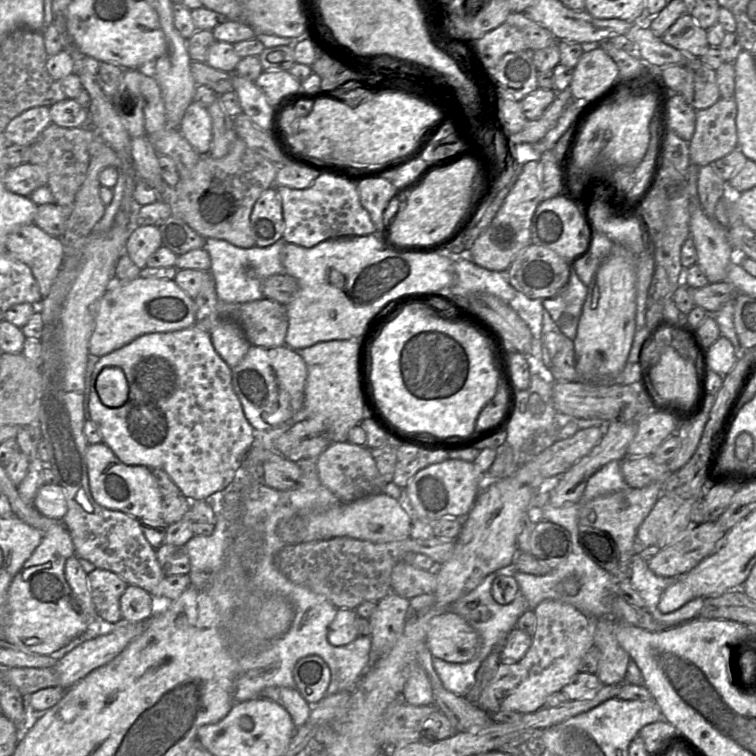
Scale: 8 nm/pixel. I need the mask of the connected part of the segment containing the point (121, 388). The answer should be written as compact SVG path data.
M105 368L97 378L96 388L102 403L108 407L118 408L127 401L128 383L120 368Z

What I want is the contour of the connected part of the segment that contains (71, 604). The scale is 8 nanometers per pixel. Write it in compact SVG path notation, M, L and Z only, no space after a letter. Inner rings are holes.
M62 522L43 533L41 543L10 584L4 640L26 653L52 655L59 654L88 630L88 624L65 577L65 563L73 555L75 549L71 535Z

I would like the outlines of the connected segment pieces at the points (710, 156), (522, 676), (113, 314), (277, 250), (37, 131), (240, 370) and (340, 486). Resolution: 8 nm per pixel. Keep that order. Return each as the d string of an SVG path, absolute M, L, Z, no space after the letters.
M720 98L707 109L696 111L696 126L689 141L691 162L709 165L738 148L735 99Z
M552 599L540 602L533 612L536 628L529 650L516 663L500 662L493 678L476 702L481 710L489 714L511 711L524 715L542 709L546 699L561 691L579 672L583 656L594 646L594 620L602 618L590 618L574 606Z
M141 278L115 282L99 301L95 326L89 341L90 357L100 358L139 336L173 332L195 325L195 303L170 279Z
M207 238L204 249L211 259L209 271L215 282L218 300L225 303L246 303L263 299L263 281L272 275L285 274L281 251L286 244L289 243L281 238L268 247L239 248L225 240Z
M38 106L13 118L3 134L8 144L30 146L50 123L49 107Z
M251 345L244 359L232 370L232 384L244 415L256 432L291 426L305 398L307 366L303 358L286 345L263 348Z
M348 441L331 443L317 457L316 468L321 483L343 503L381 493L385 486L370 449Z

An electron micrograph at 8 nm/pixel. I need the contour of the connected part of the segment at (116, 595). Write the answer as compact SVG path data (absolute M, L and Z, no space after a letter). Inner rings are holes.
M99 568L88 574L88 584L98 617L110 623L122 619L120 598L128 584L116 573Z

